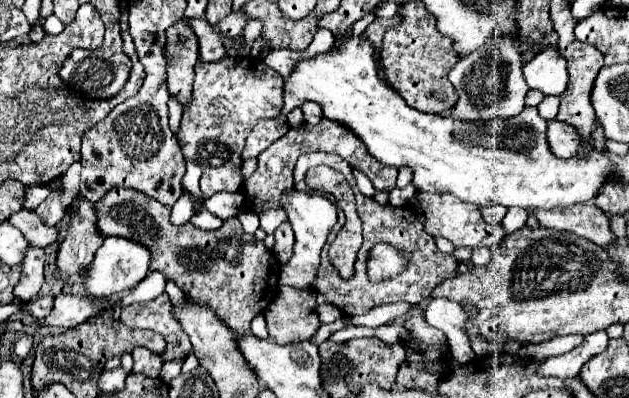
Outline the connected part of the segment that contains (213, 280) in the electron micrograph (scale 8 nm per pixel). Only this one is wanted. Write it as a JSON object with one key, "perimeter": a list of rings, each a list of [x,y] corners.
{"perimeter":[[[115,188],[113,192],[109,192],[109,196],[105,196],[101,204],[95,204],[95,208],[99,218],[97,224],[103,236],[123,236],[143,244],[151,252],[151,270],[157,270],[167,278],[175,280],[175,284],[183,292],[217,310],[217,316],[225,324],[229,324],[229,328],[239,336],[249,334],[251,320],[257,314],[263,314],[271,300],[277,296],[277,264],[273,262],[273,254],[265,248],[263,240],[257,240],[255,236],[243,232],[239,218],[229,218],[223,222],[221,228],[209,232],[199,230],[191,224],[173,226],[169,224],[169,212],[163,204],[157,204],[157,200],[149,200],[149,196],[141,196],[139,192],[129,192],[123,188]]]}

